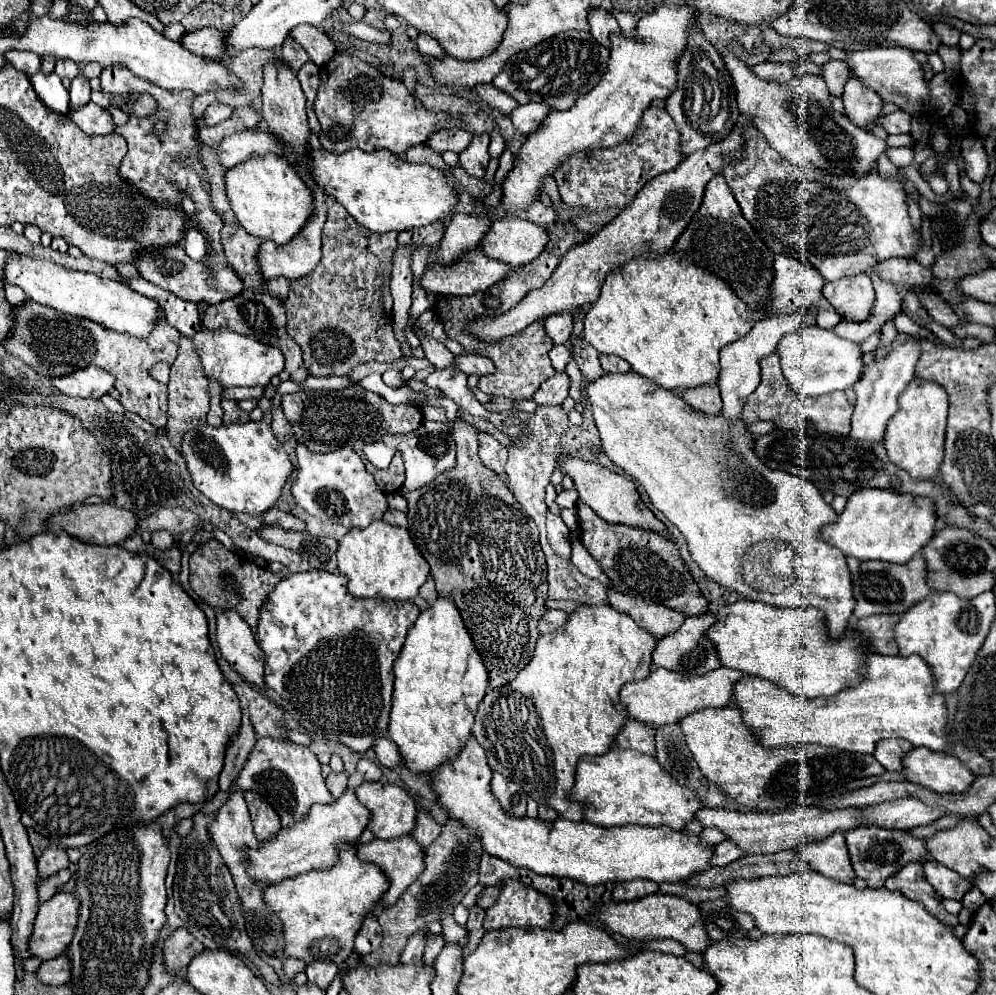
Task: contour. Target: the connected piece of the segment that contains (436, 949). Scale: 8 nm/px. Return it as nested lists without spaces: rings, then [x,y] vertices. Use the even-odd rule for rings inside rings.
[[[428,934],[428,938],[426,938],[426,950],[424,950],[424,964],[432,966],[434,960],[436,960],[436,956],[440,954],[442,948],[444,948],[444,944],[442,944],[442,936]]]

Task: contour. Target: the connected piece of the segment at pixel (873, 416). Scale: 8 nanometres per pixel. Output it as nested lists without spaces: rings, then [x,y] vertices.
[[[902,344],[902,348],[898,348],[898,352],[890,356],[890,360],[866,364],[866,374],[862,374],[862,382],[854,386],[858,396],[852,414],[852,432],[850,432],[854,440],[882,444],[888,420],[894,416],[894,412],[898,412],[898,398],[914,378],[916,360],[918,360],[918,348],[914,348],[914,344]]]

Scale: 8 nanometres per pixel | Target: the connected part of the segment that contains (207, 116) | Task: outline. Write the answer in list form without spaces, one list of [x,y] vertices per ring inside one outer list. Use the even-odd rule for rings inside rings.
[[[210,104],[204,112],[204,124],[206,126],[216,126],[222,120],[228,120],[232,114],[232,108],[226,104]]]

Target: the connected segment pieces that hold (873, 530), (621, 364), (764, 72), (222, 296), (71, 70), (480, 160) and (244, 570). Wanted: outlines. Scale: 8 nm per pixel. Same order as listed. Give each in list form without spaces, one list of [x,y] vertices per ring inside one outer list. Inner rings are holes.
[[[866,488],[848,498],[844,512],[838,520],[822,528],[820,538],[860,562],[884,560],[906,564],[906,560],[912,560],[912,556],[918,554],[932,538],[934,524],[936,516],[934,508],[930,508],[930,500],[914,500],[914,496],[898,496],[898,492]]]
[[[600,356],[600,364],[604,372],[628,372],[630,370],[630,364],[626,364],[626,360],[618,356]]]
[[[762,62],[752,68],[754,74],[760,80],[772,82],[772,84],[788,84],[794,76],[794,70],[790,64],[780,64],[780,62]]]
[[[180,244],[176,246],[166,246],[166,248],[146,248],[140,250],[134,266],[146,278],[148,282],[172,292],[174,296],[182,300],[190,300],[194,304],[220,304],[228,298],[234,298],[236,294],[242,292],[242,280],[230,270],[230,268],[214,268],[214,276],[210,272],[204,272],[204,262],[194,262],[186,256],[184,248]]]
[[[58,60],[58,62],[56,62],[56,68],[54,68],[54,72],[56,72],[60,78],[66,76],[66,78],[70,78],[70,80],[78,76],[78,70],[80,70],[78,64],[74,64],[72,60]]]
[[[474,134],[474,140],[470,142],[470,146],[460,152],[460,166],[466,170],[468,176],[474,178],[482,178],[488,166],[488,142],[490,136],[488,134]]]
[[[208,540],[190,556],[190,586],[192,590],[212,608],[232,608],[236,610],[254,630],[258,622],[258,608],[270,594],[270,590],[280,582],[284,574],[272,574],[268,568],[256,564],[246,564],[238,554],[224,548],[218,540]]]

